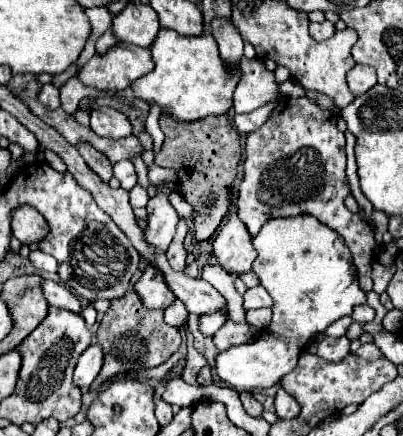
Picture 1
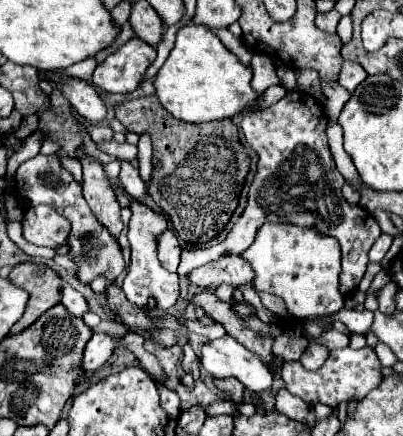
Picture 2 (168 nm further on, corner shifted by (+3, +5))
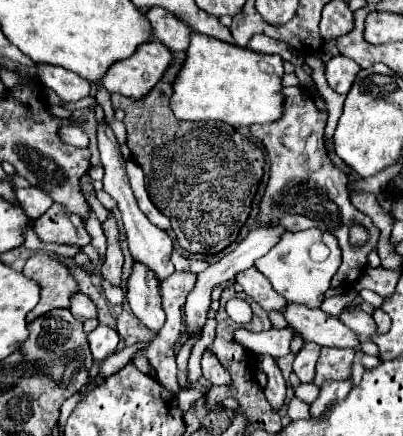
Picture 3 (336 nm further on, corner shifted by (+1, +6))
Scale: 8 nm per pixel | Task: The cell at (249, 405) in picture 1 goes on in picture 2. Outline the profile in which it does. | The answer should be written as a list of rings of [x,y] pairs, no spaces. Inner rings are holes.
[[[228,377],[228,379],[214,379],[214,385],[224,391],[234,403],[242,403],[242,393],[244,393],[244,387],[238,379],[234,377]]]

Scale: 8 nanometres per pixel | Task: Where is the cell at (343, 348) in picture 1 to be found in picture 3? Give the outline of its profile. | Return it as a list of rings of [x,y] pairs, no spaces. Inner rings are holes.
[[[306,342],[304,348],[296,354],[294,360],[294,372],[302,382],[312,382],[314,374],[316,374],[316,362],[320,356],[322,346],[318,346],[316,342]]]

